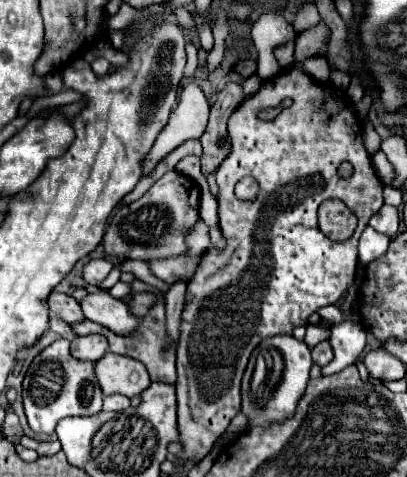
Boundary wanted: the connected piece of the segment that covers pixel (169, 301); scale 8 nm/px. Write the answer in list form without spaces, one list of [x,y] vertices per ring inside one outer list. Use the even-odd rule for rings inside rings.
[[[178,279],[170,285],[170,289],[164,295],[166,301],[166,315],[168,315],[168,335],[176,341],[178,339],[178,325],[180,315],[184,307],[184,293],[186,293],[186,279]]]

